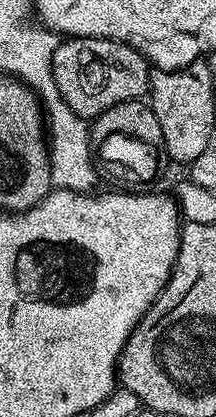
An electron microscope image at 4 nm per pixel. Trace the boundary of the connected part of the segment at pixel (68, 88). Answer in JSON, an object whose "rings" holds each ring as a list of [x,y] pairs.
{"rings":[[[65,37],[57,45],[52,61],[54,84],[62,96],[62,100],[79,118],[94,120],[102,112],[114,108],[123,102],[135,102],[143,99],[150,90],[150,69],[148,62],[135,50],[135,45],[118,42],[110,38],[74,38]]]}

